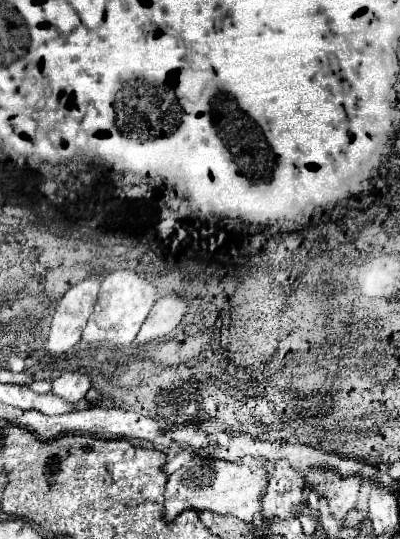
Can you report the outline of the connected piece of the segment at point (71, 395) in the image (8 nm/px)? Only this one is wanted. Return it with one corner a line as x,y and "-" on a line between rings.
68,371
60,375
56,381
52,381
52,393
72,405
82,401
90,387
90,377
80,371

